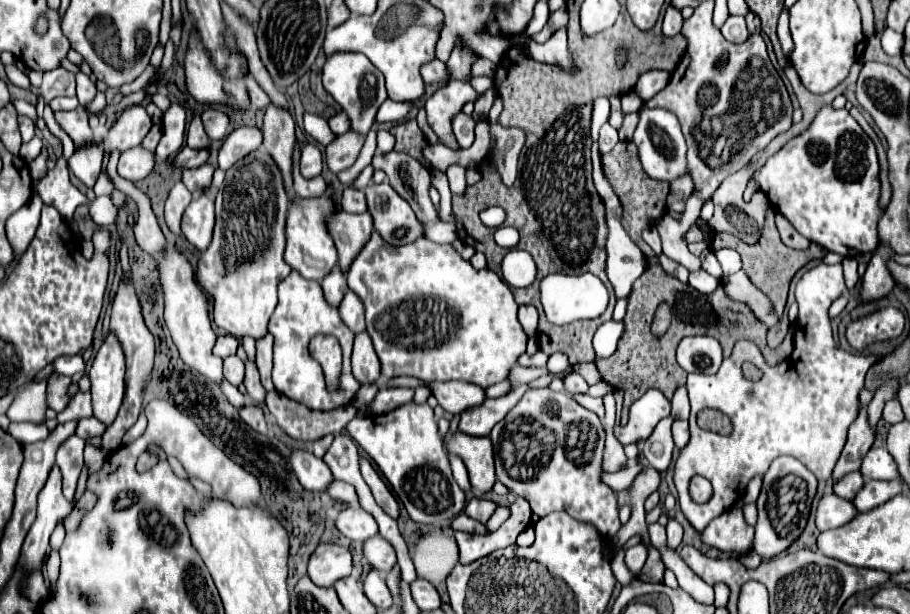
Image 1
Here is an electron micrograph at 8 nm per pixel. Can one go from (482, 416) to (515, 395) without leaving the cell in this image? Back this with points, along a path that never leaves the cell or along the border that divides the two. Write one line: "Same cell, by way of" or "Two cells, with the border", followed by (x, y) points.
Same cell, by way of (494, 417)

